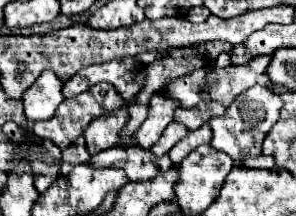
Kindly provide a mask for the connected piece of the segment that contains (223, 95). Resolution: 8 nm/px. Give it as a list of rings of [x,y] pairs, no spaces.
[[[260,56],[242,66],[234,66],[234,64],[226,66],[226,68],[212,66],[206,74],[210,98],[224,106],[230,106],[240,92],[244,92],[246,88],[254,86],[260,80],[260,76],[266,72],[268,64],[270,64],[270,58]]]

